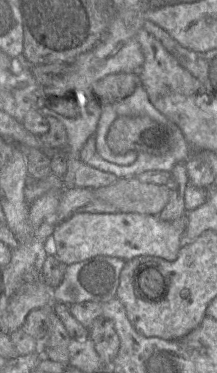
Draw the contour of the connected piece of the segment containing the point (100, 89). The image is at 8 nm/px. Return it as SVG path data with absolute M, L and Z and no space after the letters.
M137 72L108 74L93 85L93 93L101 105L114 103L133 93L140 83Z

